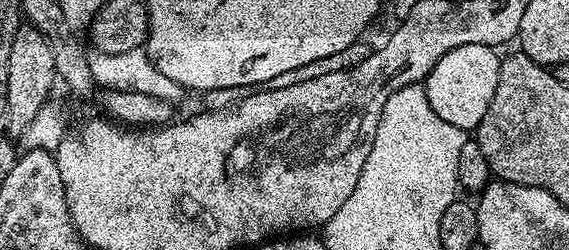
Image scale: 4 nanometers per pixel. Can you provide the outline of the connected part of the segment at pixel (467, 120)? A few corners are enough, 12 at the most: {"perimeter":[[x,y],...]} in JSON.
{"perimeter":[[461,45],[423,86],[437,116],[476,130],[498,85],[494,47]]}

